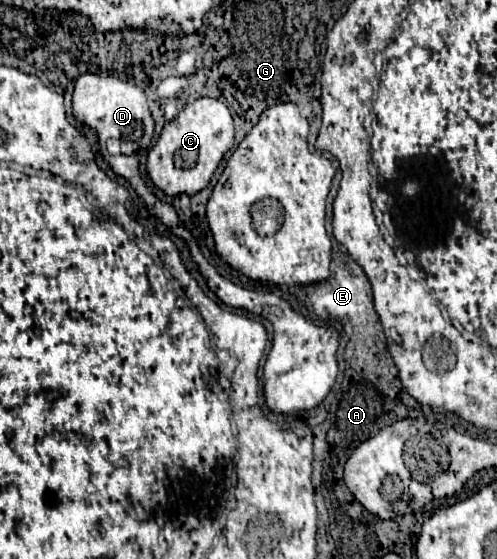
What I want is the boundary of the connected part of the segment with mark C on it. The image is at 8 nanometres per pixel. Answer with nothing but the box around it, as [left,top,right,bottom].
[146,97,234,195]

